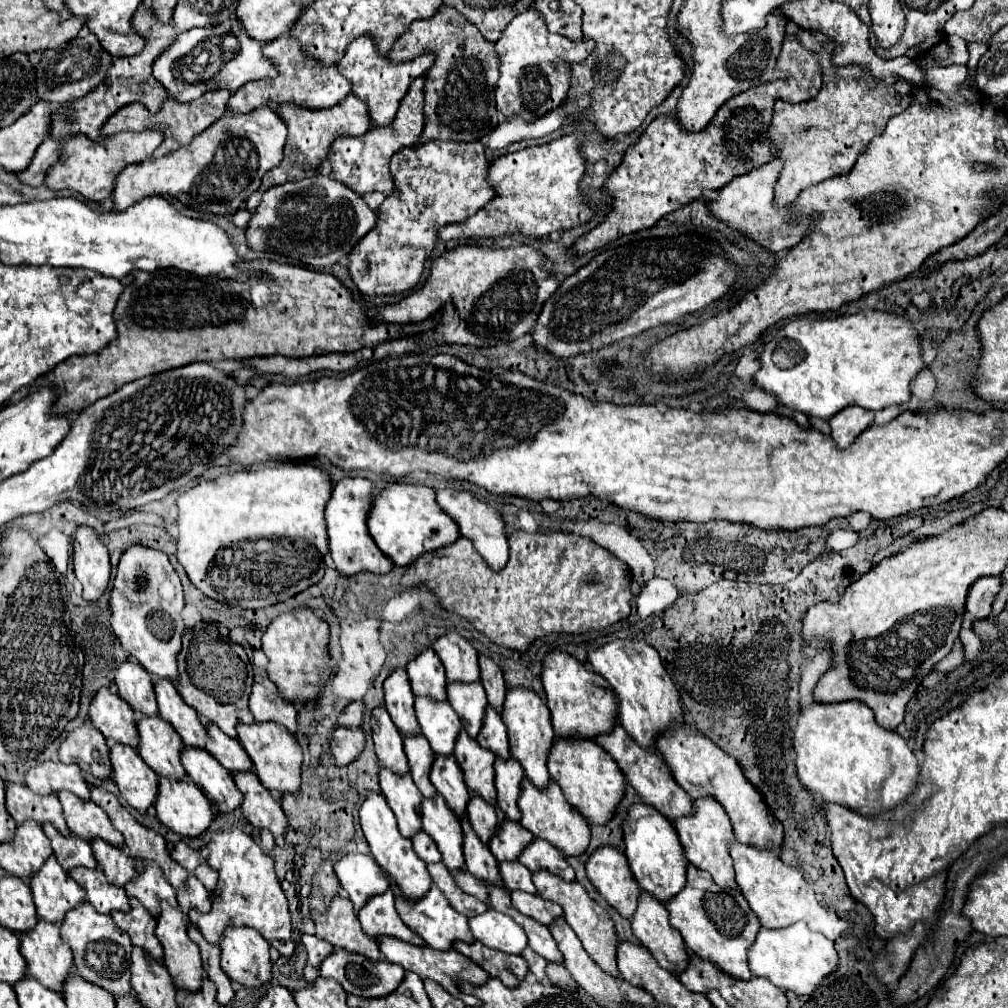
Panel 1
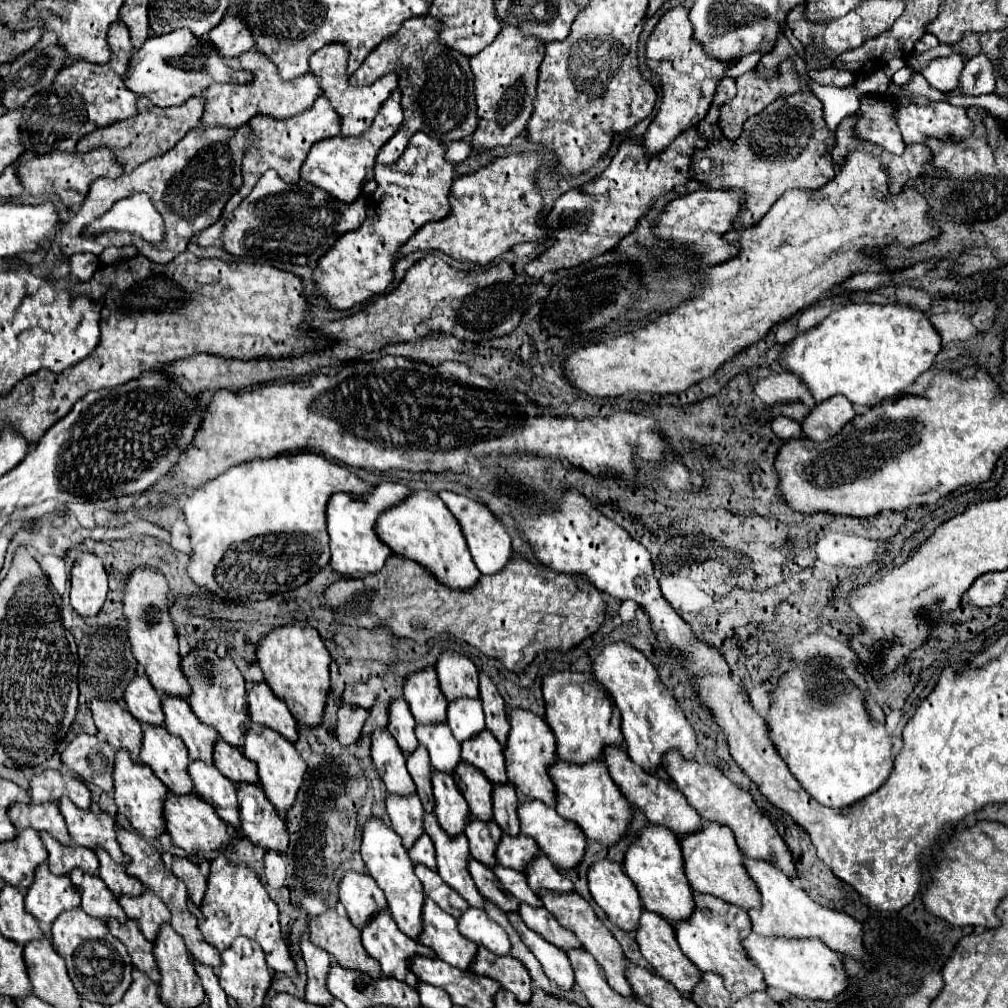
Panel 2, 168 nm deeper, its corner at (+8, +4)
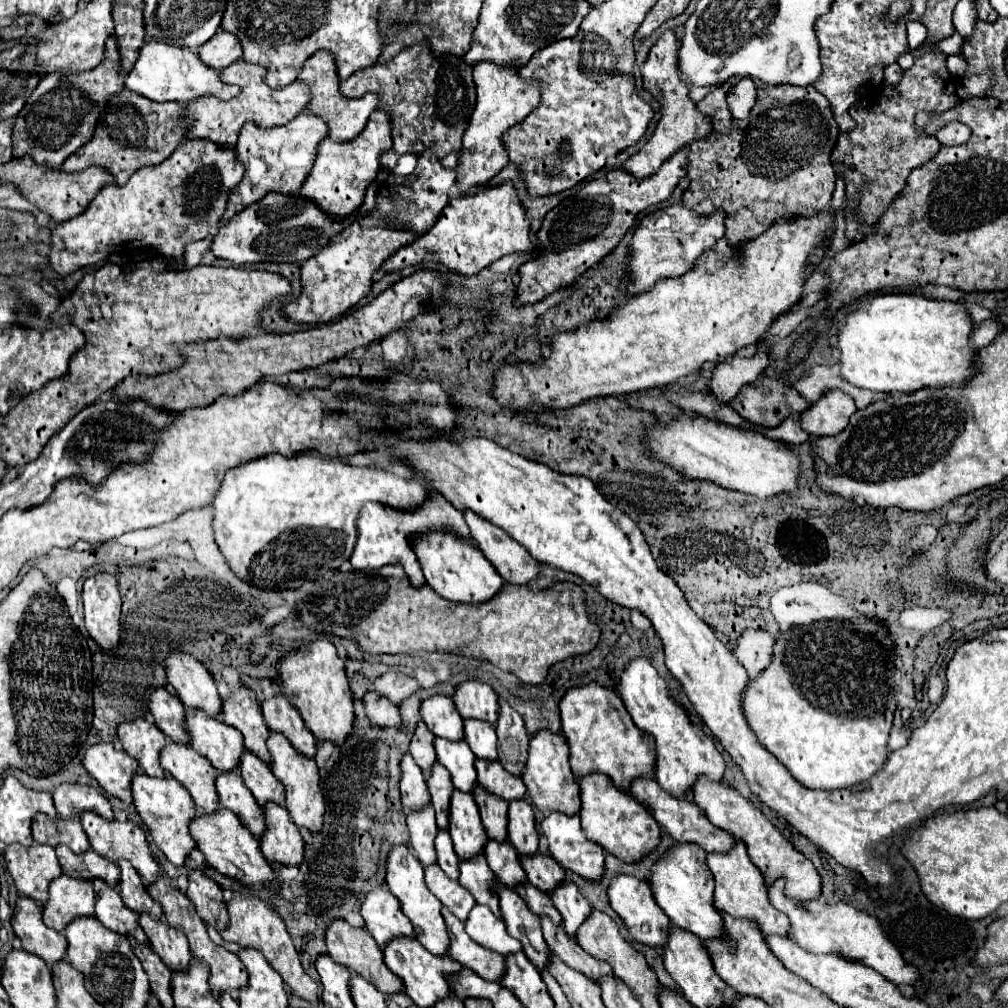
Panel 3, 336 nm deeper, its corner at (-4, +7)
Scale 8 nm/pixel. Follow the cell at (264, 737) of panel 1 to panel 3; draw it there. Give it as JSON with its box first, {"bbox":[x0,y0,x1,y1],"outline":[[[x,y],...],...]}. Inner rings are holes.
{"bbox":[268,732,324,832],"outline":[[[270,732],[268,740],[268,750],[272,756],[270,762],[270,770],[274,772],[276,778],[280,778],[280,782],[286,788],[286,808],[294,820],[296,826],[304,826],[310,832],[316,832],[322,826],[322,816],[324,816],[324,800],[322,800],[322,792],[318,788],[318,766],[312,758],[304,756],[302,752],[298,752],[290,740],[286,740],[286,736],[282,736],[280,732]]]}

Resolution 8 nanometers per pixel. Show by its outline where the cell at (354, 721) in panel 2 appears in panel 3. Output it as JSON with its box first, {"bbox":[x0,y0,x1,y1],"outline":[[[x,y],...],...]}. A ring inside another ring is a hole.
{"bbox":[364,692,400,726],"outline":[[[368,692],[364,696],[364,710],[372,726],[398,726],[400,714],[398,706],[390,704],[384,696],[378,696],[376,692]]]}

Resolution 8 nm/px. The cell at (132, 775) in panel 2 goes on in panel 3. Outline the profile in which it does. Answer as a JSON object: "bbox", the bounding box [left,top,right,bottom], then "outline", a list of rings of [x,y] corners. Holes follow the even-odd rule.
{"bbox":[132,772,196,866],"outline":[[[136,772],[132,778],[132,798],[134,798],[134,808],[140,814],[142,822],[148,826],[156,846],[166,854],[166,858],[176,864],[182,866],[188,852],[196,846],[190,832],[188,832],[188,824],[194,818],[194,802],[192,796],[186,792],[186,788],[174,780],[172,776],[166,778],[152,778],[148,774]]]}

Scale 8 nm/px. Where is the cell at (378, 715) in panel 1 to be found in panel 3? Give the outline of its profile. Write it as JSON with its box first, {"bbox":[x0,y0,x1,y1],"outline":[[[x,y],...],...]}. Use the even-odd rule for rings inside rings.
{"bbox":[400,752,430,812],"outline":[[[408,752],[402,756],[400,770],[402,770],[400,794],[402,794],[404,812],[418,810],[424,804],[428,804],[430,802],[430,794],[428,794],[428,788],[426,788],[424,774],[422,774],[420,766],[414,762],[414,758]]]}

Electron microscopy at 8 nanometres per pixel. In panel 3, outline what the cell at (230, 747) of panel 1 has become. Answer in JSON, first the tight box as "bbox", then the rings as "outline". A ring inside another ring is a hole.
{"bbox":[240,750,284,804],"outline":[[[246,750],[240,758],[240,776],[246,784],[246,788],[254,794],[258,804],[276,802],[284,804],[284,786],[282,782],[272,774],[268,764],[260,760],[256,754]]]}

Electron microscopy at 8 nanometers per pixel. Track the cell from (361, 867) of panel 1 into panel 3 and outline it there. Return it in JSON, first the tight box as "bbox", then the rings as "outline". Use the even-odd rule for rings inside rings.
{"bbox":[362,888,414,948],"outline":[[[374,888],[368,892],[362,902],[362,918],[380,948],[394,936],[414,936],[410,920],[402,914],[402,906],[390,890]]]}

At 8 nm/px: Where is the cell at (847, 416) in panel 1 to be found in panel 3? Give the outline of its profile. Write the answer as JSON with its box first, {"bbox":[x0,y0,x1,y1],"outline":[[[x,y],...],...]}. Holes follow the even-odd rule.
{"bbox":[800,390,856,436],"outline":[[[830,390],[800,416],[800,424],[814,436],[840,434],[856,412],[854,398],[842,390]]]}

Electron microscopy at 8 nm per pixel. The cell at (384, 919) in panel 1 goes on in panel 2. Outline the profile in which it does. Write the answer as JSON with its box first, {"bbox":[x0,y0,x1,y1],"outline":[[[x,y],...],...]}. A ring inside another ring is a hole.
{"bbox":[362,911,436,987],"outline":[[[388,911],[378,913],[378,915],[362,929],[362,945],[364,945],[366,953],[368,953],[370,957],[374,957],[374,959],[380,963],[384,977],[398,979],[398,981],[402,981],[402,983],[406,983],[406,985],[410,985],[410,987],[416,987],[416,985],[420,983],[418,977],[410,971],[410,959],[414,959],[414,957],[418,957],[418,955],[420,955],[420,957],[432,957],[432,959],[436,957],[430,947],[426,947],[426,945],[422,945],[422,943],[416,943],[414,939],[410,939],[408,935],[404,935],[404,933],[396,927],[396,923],[394,923],[394,919],[392,919],[392,915],[390,915]]]}

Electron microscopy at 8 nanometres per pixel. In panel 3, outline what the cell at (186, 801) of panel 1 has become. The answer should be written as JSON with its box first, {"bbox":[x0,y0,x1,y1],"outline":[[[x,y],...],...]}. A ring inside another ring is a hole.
{"bbox":[190,808,276,888],"outline":[[[220,808],[214,814],[200,812],[190,822],[190,834],[196,842],[196,848],[206,856],[206,862],[212,868],[216,868],[218,872],[238,878],[242,884],[246,884],[250,888],[262,888],[264,882],[272,882],[272,886],[276,888],[276,876],[258,848],[260,840],[256,836],[252,836],[250,832],[246,832],[246,828],[240,824],[240,820],[234,812],[230,812],[226,808]]]}

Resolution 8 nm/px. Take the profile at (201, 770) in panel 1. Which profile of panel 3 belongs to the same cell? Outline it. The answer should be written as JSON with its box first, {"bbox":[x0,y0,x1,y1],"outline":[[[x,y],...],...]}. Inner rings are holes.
{"bbox":[216,770,264,838],"outline":[[[238,770],[218,774],[216,790],[220,796],[220,804],[232,810],[240,818],[242,826],[246,826],[256,838],[260,838],[264,832],[264,812],[254,796],[250,796],[250,790],[242,784]]]}

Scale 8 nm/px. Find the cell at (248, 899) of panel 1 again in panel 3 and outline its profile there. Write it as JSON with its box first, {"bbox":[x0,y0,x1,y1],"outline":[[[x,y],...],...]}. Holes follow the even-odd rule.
{"bbox":[220,892,318,1002],"outline":[[[234,892],[232,900],[228,902],[228,914],[230,914],[230,924],[226,926],[226,930],[220,932],[220,936],[228,942],[236,942],[240,946],[252,946],[258,948],[266,960],[270,962],[272,968],[278,970],[278,974],[284,978],[284,984],[290,988],[292,994],[298,994],[310,1002],[318,1000],[318,986],[314,984],[314,980],[304,972],[298,952],[292,944],[292,938],[286,930],[284,920],[280,918],[280,914],[262,898],[258,896],[248,896],[248,894],[240,894]]]}

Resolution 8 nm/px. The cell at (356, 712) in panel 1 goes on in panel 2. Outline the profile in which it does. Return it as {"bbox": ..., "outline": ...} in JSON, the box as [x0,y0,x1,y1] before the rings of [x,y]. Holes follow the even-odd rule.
{"bbox":[342,683,376,709],"outline":[[[358,683],[344,691],[342,701],[348,705],[360,705],[364,709],[370,709],[376,703],[376,691],[372,691],[366,683]]]}

